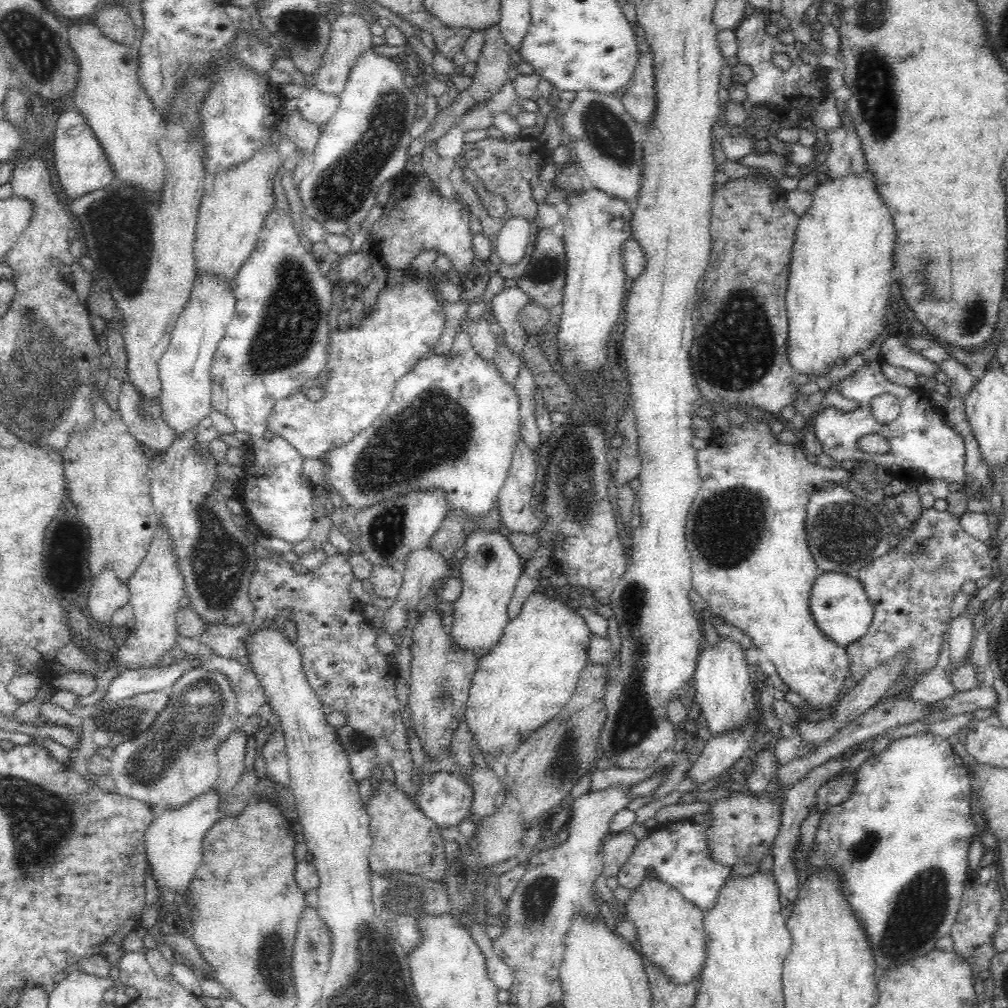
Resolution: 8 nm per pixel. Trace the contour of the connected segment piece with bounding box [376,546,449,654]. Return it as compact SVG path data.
M430 546L421 551L412 551L409 554L409 559L405 564L399 594L395 597L393 606L379 614L382 624L377 628L376 646L381 653L387 654L394 652L396 648L394 636L405 634L405 625L412 619L413 614L415 614L416 606L431 589L436 587L442 578L445 578L448 568L449 566L442 559L442 555L438 551L432 550Z

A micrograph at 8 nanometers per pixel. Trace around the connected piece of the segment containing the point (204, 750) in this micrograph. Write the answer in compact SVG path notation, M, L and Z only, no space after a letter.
M194 667L186 670L170 688L168 702L152 724L142 734L118 744L113 750L109 772L114 778L118 794L143 802L156 814L192 803L200 795L215 788L220 776L217 749L237 730L237 718L240 715L230 681L221 672Z

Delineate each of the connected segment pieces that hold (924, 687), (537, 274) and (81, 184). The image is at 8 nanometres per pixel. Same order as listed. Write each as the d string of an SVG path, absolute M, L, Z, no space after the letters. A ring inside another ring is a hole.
M946 634L936 666L914 684L907 699L912 699L914 703L932 705L946 696L952 696L955 693L954 687L950 685L950 679L946 674L949 665L949 645Z
M549 228L540 229L530 263L526 266L526 270L522 272L522 276L516 278L517 287L528 295L528 303L538 304L547 309L561 304L566 278L566 265L565 243L560 242Z
M76 110L60 114L57 120L54 139L54 168L64 194L77 199L98 189L104 189L115 182L114 171L104 156L104 151L87 121Z

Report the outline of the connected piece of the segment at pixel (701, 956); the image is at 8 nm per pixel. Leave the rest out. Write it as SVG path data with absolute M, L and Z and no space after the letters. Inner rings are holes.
M656 879L638 887L625 907L627 918L636 929L638 951L647 964L660 968L675 986L690 984L701 978L707 958L707 937L703 927L705 914L698 907Z

